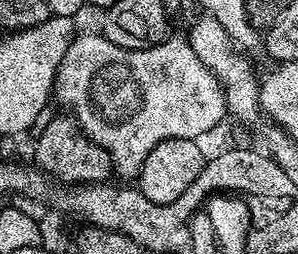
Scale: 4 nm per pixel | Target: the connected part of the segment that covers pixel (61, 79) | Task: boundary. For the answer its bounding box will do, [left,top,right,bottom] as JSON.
[53,32,228,180]

